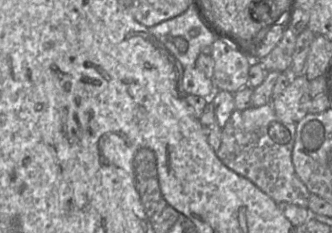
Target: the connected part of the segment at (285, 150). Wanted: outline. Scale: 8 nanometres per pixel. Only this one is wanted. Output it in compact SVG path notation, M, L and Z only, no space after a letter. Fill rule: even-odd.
M270 103L245 110L235 109L221 129L221 145L215 154L226 167L249 179L276 203L287 202L307 208L311 193L297 176L291 159L295 133L296 123L281 120Z

